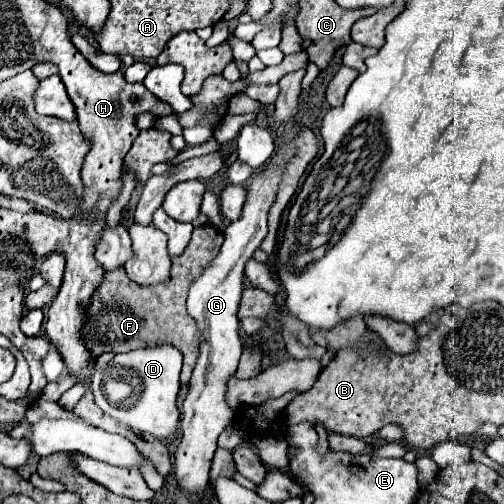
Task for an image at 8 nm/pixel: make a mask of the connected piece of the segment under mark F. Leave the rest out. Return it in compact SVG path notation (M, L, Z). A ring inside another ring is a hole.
M213 225L195 227L191 233L191 241L181 253L181 257L171 259L173 265L169 277L149 287L141 287L129 281L129 277L121 267L105 271L105 277L97 293L93 293L93 301L89 303L89 309L85 313L85 325L81 329L81 337L85 337L85 347L89 349L91 357L97 357L105 351L127 353L149 345L173 345L183 353L181 385L185 387L199 353L199 329L185 309L187 287L205 269L205 265L209 265L209 261L219 253L221 243L223 243L223 233Z

